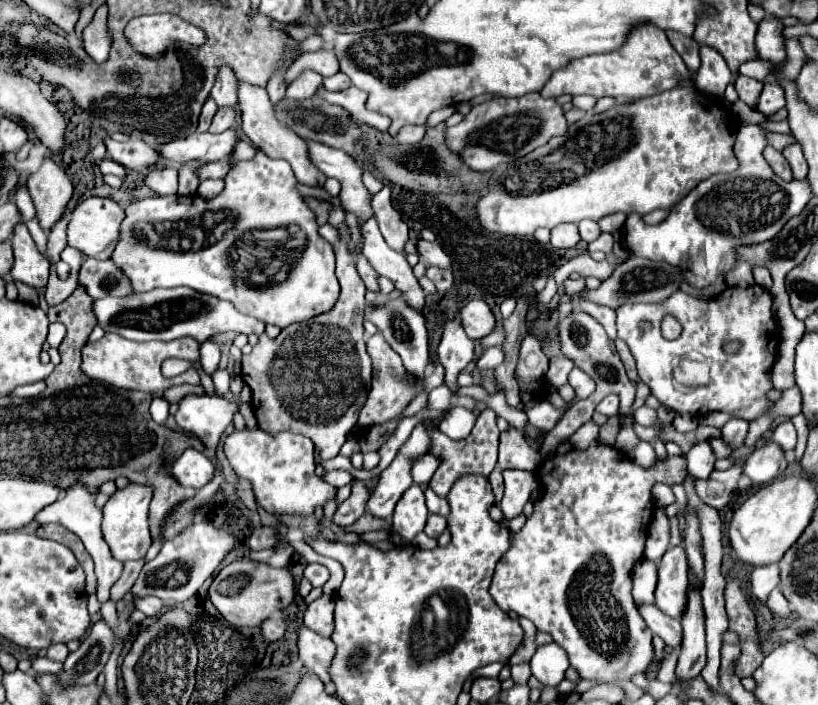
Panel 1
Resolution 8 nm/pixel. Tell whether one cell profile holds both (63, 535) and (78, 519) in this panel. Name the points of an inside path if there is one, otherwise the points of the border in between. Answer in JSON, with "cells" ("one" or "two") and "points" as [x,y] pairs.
{"cells":"two","points":[[39,525],[59,523],[82,540],[86,551],[92,557],[95,565],[95,576],[97,579],[95,593]]}

